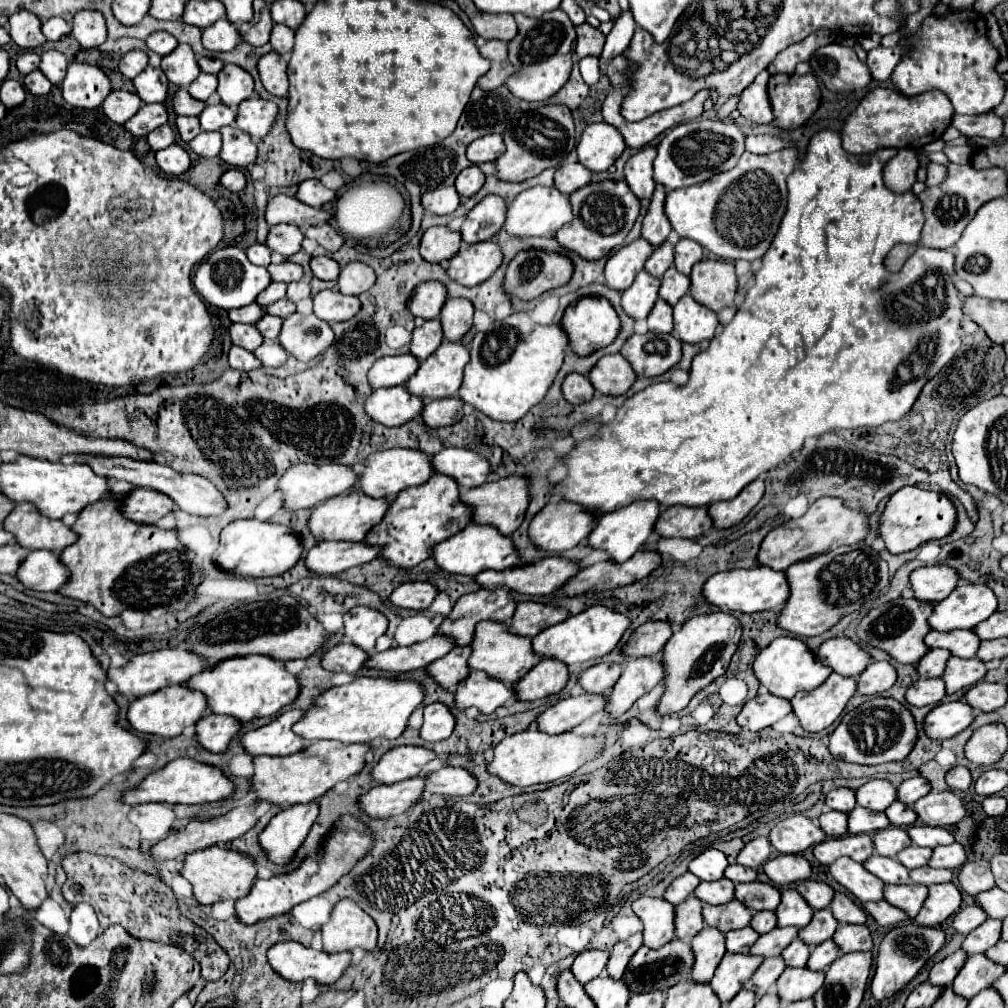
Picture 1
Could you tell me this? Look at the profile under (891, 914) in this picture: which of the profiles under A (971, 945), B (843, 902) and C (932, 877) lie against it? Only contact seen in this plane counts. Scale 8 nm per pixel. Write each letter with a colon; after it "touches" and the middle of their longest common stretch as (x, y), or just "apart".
A: apart
B: touches (863, 909)
C: apart

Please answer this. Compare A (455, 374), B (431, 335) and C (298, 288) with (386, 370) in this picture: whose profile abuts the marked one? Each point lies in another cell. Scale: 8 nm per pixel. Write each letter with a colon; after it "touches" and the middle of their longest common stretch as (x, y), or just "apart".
A: touches (412, 374)
B: touches (414, 356)
C: apart

